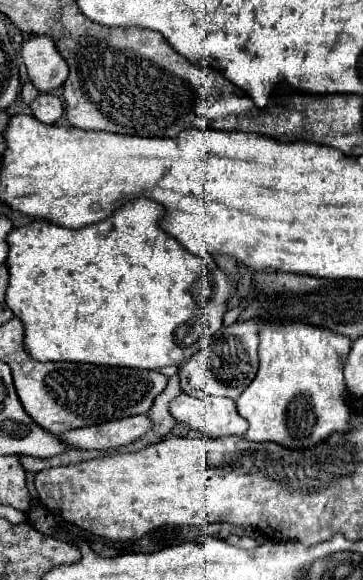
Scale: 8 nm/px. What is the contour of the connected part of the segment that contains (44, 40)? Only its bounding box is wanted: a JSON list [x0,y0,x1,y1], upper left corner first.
[20,35,68,93]

